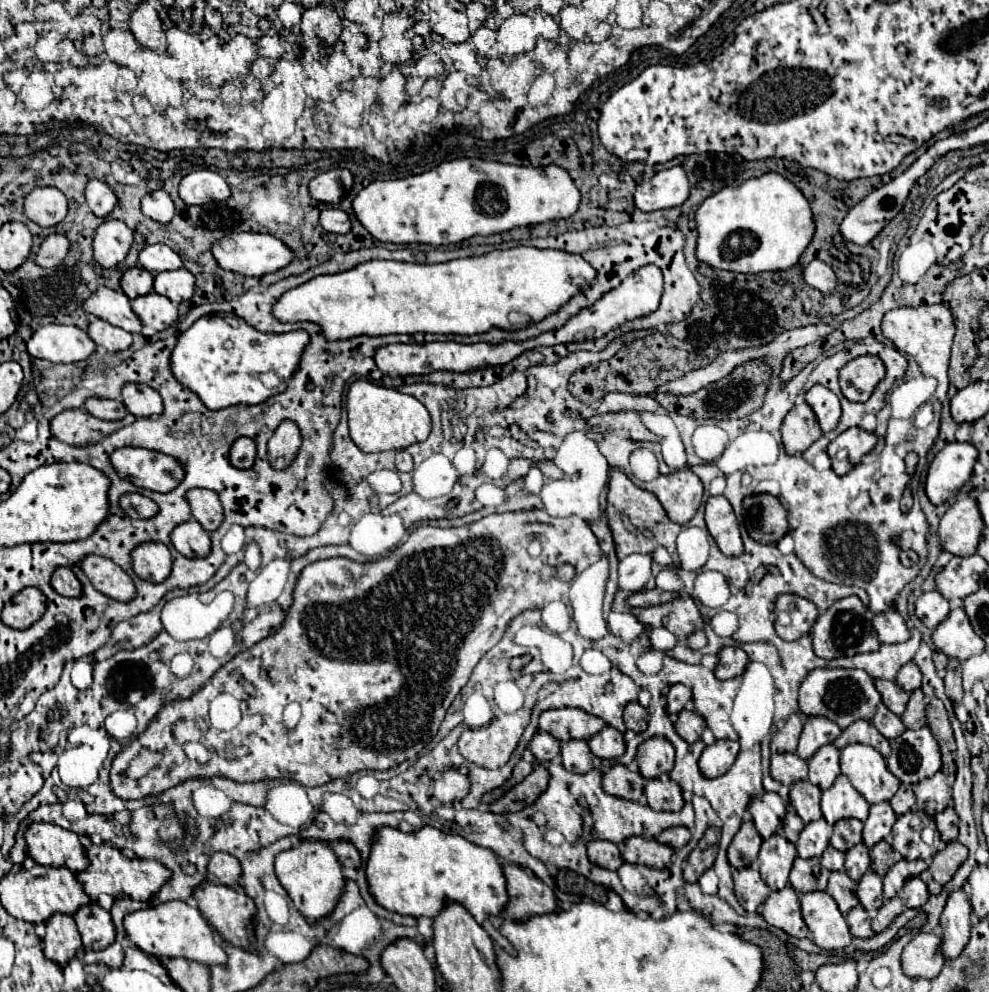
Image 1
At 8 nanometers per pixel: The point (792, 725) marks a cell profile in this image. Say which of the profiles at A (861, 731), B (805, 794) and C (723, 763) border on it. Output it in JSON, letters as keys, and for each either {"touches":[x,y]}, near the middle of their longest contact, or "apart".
{"A":"apart","B":"apart","C":"apart"}

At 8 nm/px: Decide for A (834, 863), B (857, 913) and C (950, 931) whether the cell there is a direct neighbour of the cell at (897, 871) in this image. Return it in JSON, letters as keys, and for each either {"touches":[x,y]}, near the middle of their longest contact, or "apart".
{"A":"apart","B":"apart","C":"apart"}

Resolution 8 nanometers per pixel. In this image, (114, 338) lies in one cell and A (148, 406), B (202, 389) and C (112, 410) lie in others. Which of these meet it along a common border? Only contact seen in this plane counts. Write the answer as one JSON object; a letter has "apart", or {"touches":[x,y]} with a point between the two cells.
{"A":"apart","B":"apart","C":"apart"}

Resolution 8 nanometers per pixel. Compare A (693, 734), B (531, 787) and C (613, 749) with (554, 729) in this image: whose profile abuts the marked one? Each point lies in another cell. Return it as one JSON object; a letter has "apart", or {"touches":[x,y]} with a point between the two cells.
{"A":"apart","B":"apart","C":{"touches":[597,733]}}

